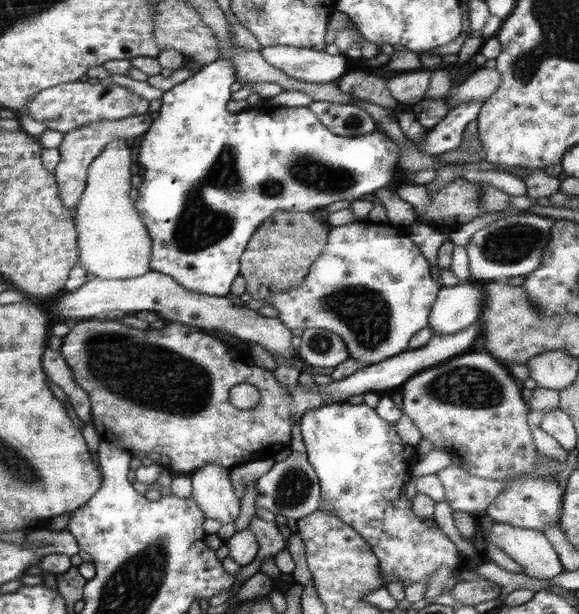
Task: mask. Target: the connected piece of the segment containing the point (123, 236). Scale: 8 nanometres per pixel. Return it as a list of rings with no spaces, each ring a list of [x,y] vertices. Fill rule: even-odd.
[[[114,140],[89,165],[88,185],[76,206],[76,225],[80,232],[80,260],[88,272],[105,280],[127,280],[143,276],[150,271],[154,240],[138,213],[136,201],[131,198],[131,145],[129,140]]]

